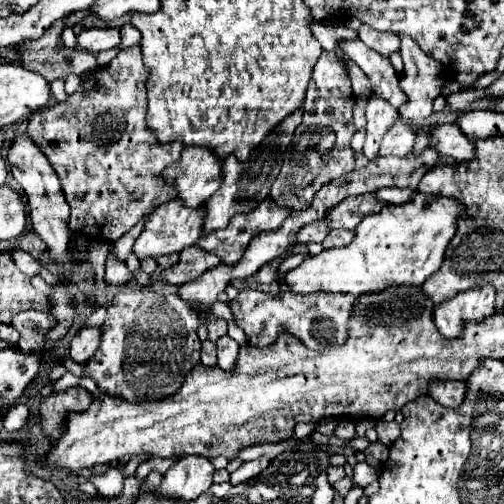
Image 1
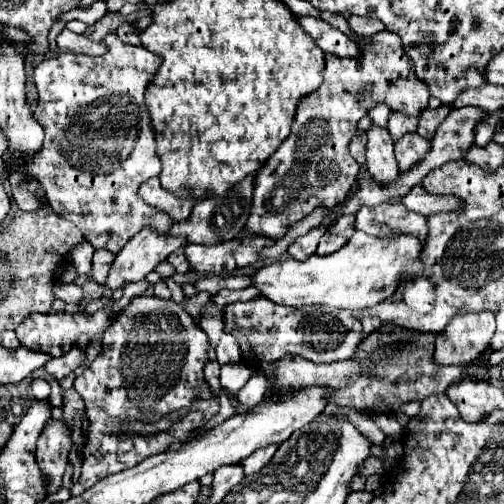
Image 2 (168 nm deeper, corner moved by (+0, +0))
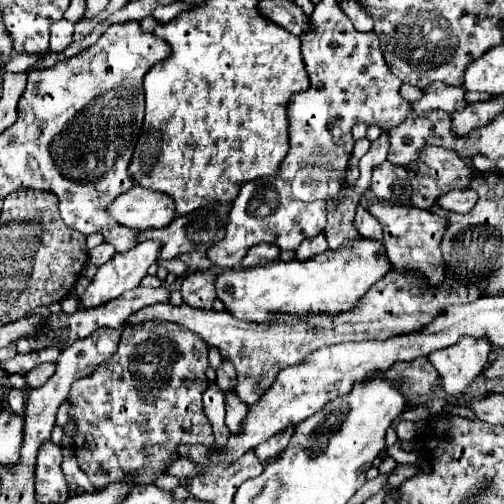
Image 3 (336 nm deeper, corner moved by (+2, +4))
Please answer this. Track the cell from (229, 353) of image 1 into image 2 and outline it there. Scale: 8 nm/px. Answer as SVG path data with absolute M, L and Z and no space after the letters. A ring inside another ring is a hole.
M245 362L237 364L223 364L221 366L221 386L225 390L231 390L231 394L237 394L245 382L251 378L253 370Z

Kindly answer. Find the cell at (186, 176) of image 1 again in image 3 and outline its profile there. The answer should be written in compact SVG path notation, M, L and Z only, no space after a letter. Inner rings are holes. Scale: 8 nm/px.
M139 186L127 190L111 206L107 206L107 214L117 224L137 232L165 228L175 218L173 200L167 194L157 194Z

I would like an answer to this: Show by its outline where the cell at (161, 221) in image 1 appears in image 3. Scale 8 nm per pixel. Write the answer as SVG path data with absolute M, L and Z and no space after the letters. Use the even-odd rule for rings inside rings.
M147 240L147 242L141 242L141 244L137 244L135 248L127 250L125 254L115 254L109 262L105 262L103 266L99 266L99 270L97 270L97 274L93 276L91 284L87 286L87 290L85 290L83 296L79 298L79 308L83 308L83 310L87 310L87 308L97 308L97 306L101 306L101 304L105 304L105 302L109 302L109 300L119 298L125 290L137 288L139 282L147 276L147 268L157 262L157 250L159 250L159 248L161 248L161 246L157 246L157 242Z

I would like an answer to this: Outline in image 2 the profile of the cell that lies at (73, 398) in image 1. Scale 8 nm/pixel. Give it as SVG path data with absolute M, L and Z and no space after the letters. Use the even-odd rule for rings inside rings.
M49 420L37 440L37 464L41 472L47 476L47 492L53 494L61 488L61 476L65 472L67 454L73 446L71 430L67 422L61 420Z

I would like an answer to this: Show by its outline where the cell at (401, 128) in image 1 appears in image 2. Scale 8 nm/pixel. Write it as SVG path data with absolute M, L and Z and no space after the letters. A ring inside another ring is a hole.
M417 132L413 134L405 134L395 148L395 156L399 160L399 170L409 170L415 162L419 162L425 152L429 150L429 140L421 138Z

